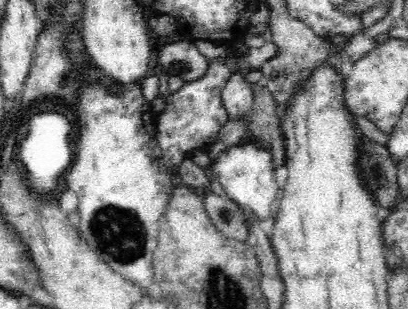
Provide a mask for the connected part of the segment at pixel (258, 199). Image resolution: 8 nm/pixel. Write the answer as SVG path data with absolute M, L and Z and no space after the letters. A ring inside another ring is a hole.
M256 143L233 144L232 147L225 148L210 166L213 177L218 178L226 197L234 199L248 214L258 220L266 220L274 215L272 203L280 189L274 177L272 154L268 150Z

